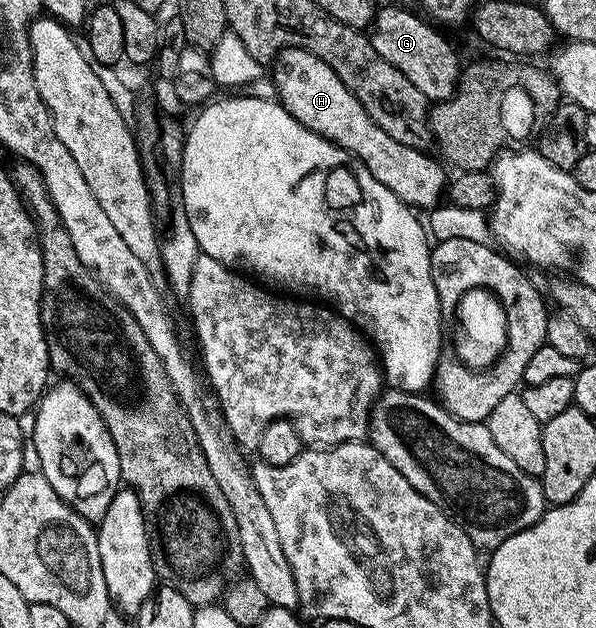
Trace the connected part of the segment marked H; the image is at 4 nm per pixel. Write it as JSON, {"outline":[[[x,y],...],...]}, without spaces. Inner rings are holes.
{"outline":[[[287,47],[274,58],[272,68],[277,100],[301,125],[358,158],[405,205],[430,211],[443,200],[448,184],[443,162],[433,156],[430,158],[429,152],[396,143],[396,139],[392,139],[392,135],[388,135],[388,131],[384,131],[384,127],[377,125],[368,111],[364,111],[360,99],[344,87],[340,75],[336,75],[324,59],[306,49]]]}

